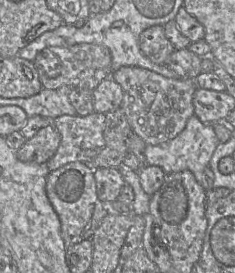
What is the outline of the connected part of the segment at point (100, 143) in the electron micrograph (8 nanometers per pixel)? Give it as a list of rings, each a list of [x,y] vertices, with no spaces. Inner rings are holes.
[[[93,112],[87,116],[62,115],[53,120],[61,136],[55,155],[46,163],[50,172],[73,162],[91,165],[105,146],[103,131],[105,114]]]

